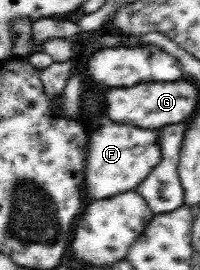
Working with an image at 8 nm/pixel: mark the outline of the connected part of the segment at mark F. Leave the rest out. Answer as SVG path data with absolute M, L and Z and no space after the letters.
M111 123L90 131L87 147L83 195L87 201L110 199L132 191L146 179L161 158L157 130L142 129L131 124Z

